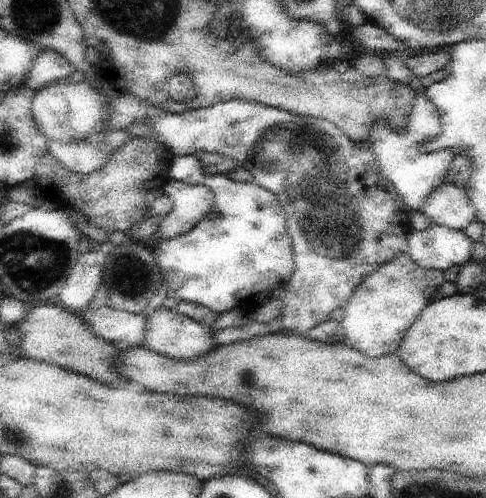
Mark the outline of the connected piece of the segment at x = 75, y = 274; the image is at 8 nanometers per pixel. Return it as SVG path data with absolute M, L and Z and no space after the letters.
M100 253L80 254L67 281L56 299L58 304L71 311L85 311L103 283L103 263Z

